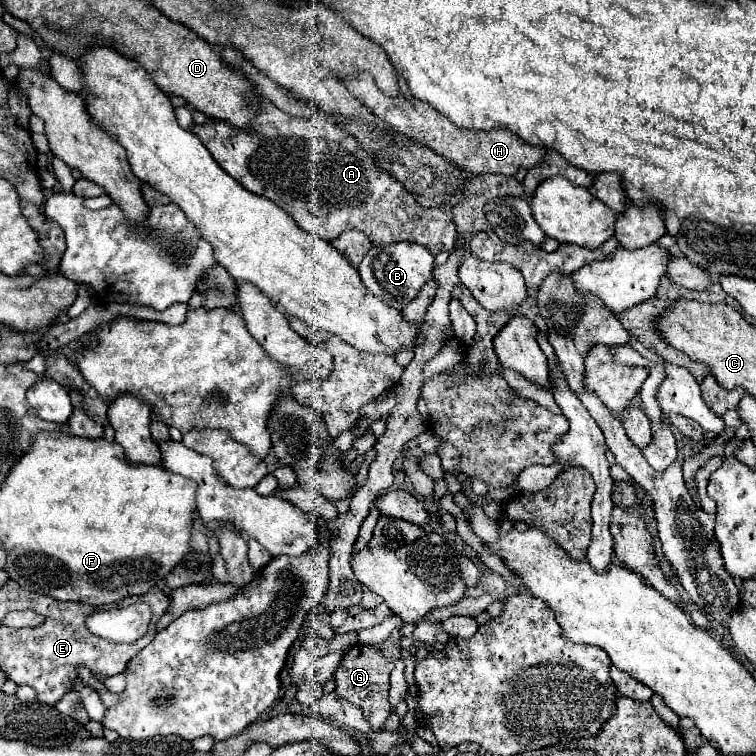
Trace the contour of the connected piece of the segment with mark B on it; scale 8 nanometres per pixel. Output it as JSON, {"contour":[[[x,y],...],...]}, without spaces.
{"contour":[[[397,242],[387,246],[373,246],[363,258],[359,274],[365,288],[371,294],[383,298],[387,306],[403,310],[415,298],[415,294],[419,294],[419,290],[433,278],[433,268],[435,268],[435,258],[425,246],[413,242]]]}

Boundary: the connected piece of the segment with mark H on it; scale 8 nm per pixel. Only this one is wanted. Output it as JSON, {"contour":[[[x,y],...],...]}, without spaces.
{"contour":[[[351,74],[351,76],[343,76],[343,84],[347,86],[347,90],[361,100],[363,106],[367,106],[377,118],[381,118],[389,128],[395,128],[397,132],[405,134],[407,138],[411,138],[413,142],[419,142],[421,146],[431,148],[433,152],[441,154],[445,160],[453,162],[455,166],[459,166],[461,170],[471,172],[473,176],[479,174],[515,174],[521,166],[531,168],[535,164],[539,164],[543,160],[545,148],[541,146],[531,146],[527,144],[523,138],[519,138],[517,134],[513,134],[511,130],[467,130],[467,128],[457,128],[451,120],[447,120],[443,114],[439,114],[433,106],[429,106],[423,100],[409,100],[405,96],[387,96],[383,94],[371,74]]]}

